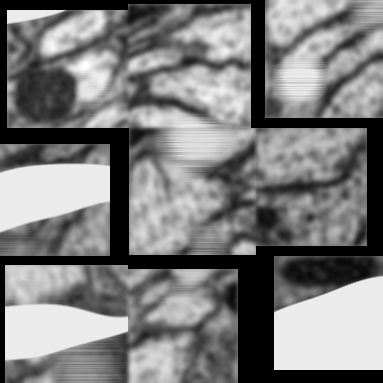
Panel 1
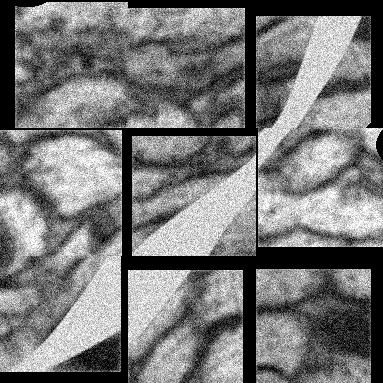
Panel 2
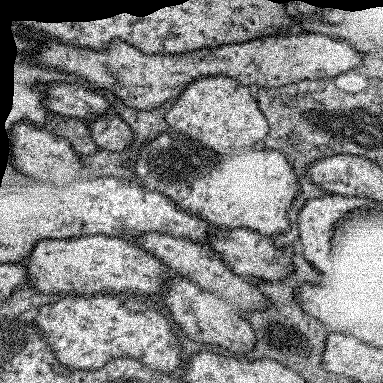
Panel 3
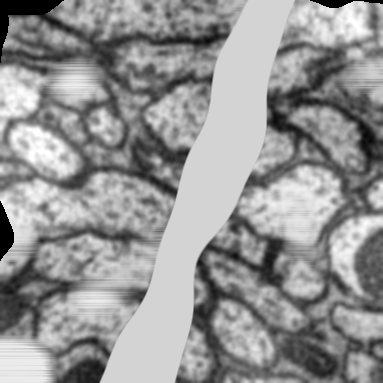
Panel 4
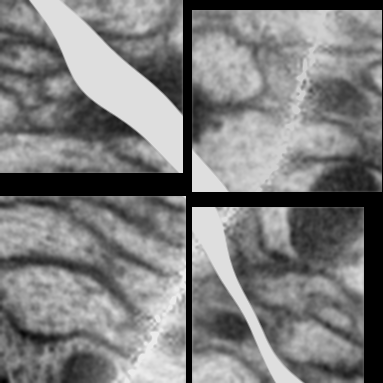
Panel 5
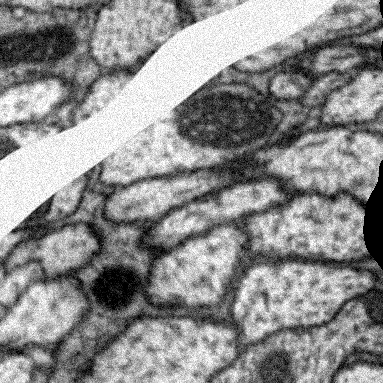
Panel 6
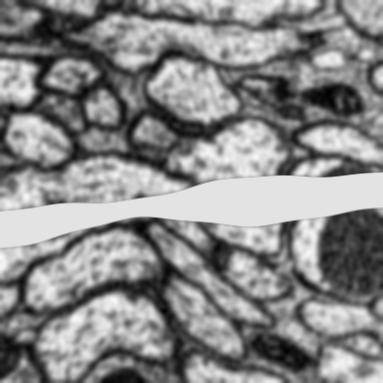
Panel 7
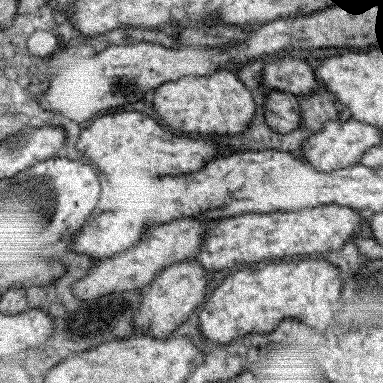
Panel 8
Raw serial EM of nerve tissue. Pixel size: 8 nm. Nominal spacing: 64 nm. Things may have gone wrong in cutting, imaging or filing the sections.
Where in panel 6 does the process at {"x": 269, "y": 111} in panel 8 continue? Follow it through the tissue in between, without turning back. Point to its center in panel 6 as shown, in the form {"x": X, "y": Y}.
{"x": 290, "y": 86}

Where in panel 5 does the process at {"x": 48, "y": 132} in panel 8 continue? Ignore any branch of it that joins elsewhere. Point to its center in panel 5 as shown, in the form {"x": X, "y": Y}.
{"x": 324, "y": 139}

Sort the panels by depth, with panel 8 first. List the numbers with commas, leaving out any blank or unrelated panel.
8, 2, 4, 7, 3, 5, 6, 1

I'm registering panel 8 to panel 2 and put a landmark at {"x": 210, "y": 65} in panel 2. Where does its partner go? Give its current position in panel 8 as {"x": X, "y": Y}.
{"x": 259, "y": 37}

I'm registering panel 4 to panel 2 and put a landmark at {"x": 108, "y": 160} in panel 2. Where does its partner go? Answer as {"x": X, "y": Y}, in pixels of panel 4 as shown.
{"x": 288, "y": 190}

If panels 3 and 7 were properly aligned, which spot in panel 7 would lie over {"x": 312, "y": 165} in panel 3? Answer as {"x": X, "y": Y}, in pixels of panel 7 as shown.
{"x": 289, "y": 129}

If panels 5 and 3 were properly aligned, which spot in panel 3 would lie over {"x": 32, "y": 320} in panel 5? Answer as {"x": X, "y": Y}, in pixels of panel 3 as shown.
{"x": 64, "y": 352}

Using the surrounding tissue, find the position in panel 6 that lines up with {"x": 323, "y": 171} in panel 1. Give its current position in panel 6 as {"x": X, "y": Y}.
{"x": 317, "y": 315}

